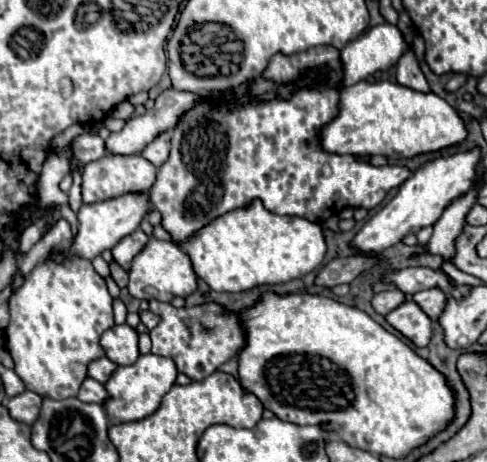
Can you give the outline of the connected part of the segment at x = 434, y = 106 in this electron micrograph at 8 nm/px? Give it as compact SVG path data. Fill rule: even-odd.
M358 82L354 86L342 88L340 90L340 100L338 100L338 116L328 122L326 126L322 126L318 140L320 140L320 148L324 152L332 152L332 154L352 154L352 156L374 156L374 154L382 154L386 158L412 158L416 154L422 152L434 152L440 150L444 146L452 146L458 144L466 138L466 128L464 122L458 118L458 112L454 106L450 106L444 98L436 96L436 94L422 94L422 92L414 92L410 88L404 88L400 84L392 84L392 82Z

